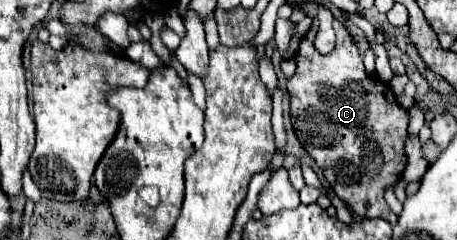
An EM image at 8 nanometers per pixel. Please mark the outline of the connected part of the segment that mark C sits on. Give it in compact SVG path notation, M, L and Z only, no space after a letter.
M313 20L309 32L301 38L299 50L295 52L295 64L297 70L293 78L287 82L287 92L291 96L291 122L293 130L301 142L301 146L309 152L309 156L317 162L317 166L323 170L327 182L331 184L331 190L361 218L385 218L391 224L397 222L397 216L387 206L383 194L389 186L393 186L407 164L405 156L405 138L407 138L407 126L409 126L409 112L403 110L391 86L383 80L371 78L365 72L363 60L347 32L347 28L335 20L335 48L327 56L319 54L313 46L317 34L317 20Z

